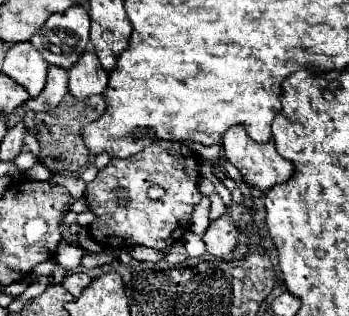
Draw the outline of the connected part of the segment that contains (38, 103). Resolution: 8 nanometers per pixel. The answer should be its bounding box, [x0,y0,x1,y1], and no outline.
[26,66,68,112]

